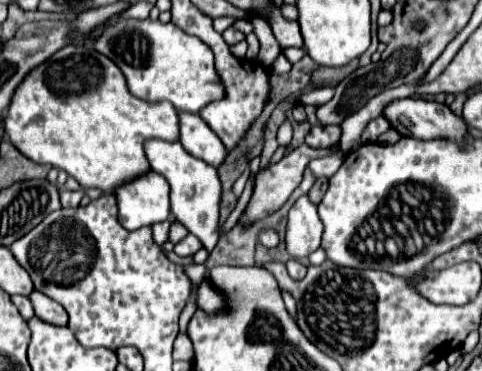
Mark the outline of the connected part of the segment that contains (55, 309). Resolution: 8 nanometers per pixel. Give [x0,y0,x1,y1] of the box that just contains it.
[30,292,68,326]

